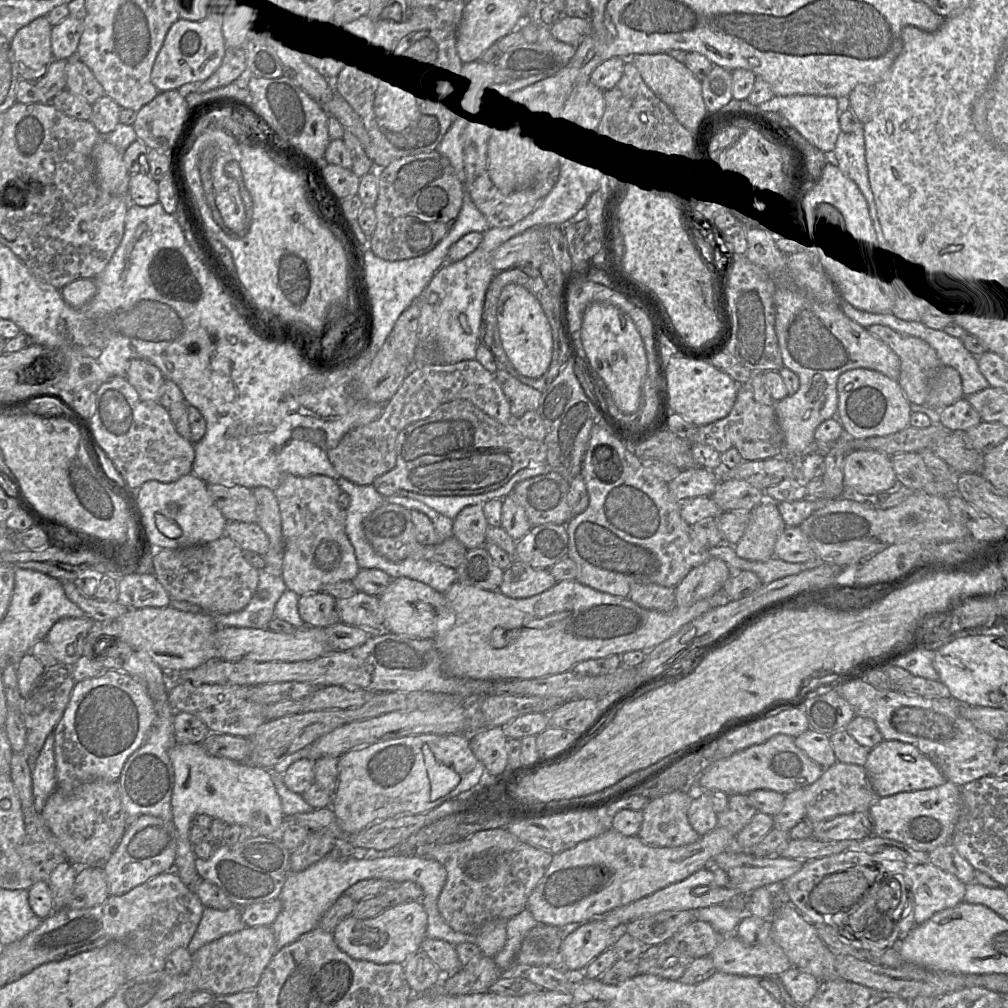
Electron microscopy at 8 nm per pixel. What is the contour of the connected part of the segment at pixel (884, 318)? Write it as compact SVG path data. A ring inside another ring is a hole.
M841 296L838 297L838 304L847 317L864 328L868 328L872 324L880 324L888 326L900 334L920 338L927 342L936 351L942 366L953 367L959 373L964 396L989 387L988 382L978 368L976 357L964 347L959 338L949 335L941 329L930 327L919 321L906 321L900 319L892 313L872 313L858 309Z

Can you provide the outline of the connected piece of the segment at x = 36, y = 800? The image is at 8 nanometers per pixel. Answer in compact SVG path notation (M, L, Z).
M54 732L50 733L32 768L33 807L41 811L49 796L57 788Z

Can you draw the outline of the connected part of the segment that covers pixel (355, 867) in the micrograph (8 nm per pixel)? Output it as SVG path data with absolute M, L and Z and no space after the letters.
M394 850L383 856L370 856L364 859L347 859L327 855L303 871L289 871L278 897L282 908L271 925L277 951L318 927L325 912L351 885L370 878L384 879L394 884L400 884L408 880L417 883L423 890L420 901L428 916L426 937L445 940L454 946L464 942L475 944L476 934L455 931L446 923L438 911L438 897L447 878L445 867L434 859L425 859L416 854L402 854Z

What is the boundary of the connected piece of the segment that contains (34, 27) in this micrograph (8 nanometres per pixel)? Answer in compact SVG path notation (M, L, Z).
M41 16L20 28L11 40L20 79L36 82L46 72L53 60L51 28Z

